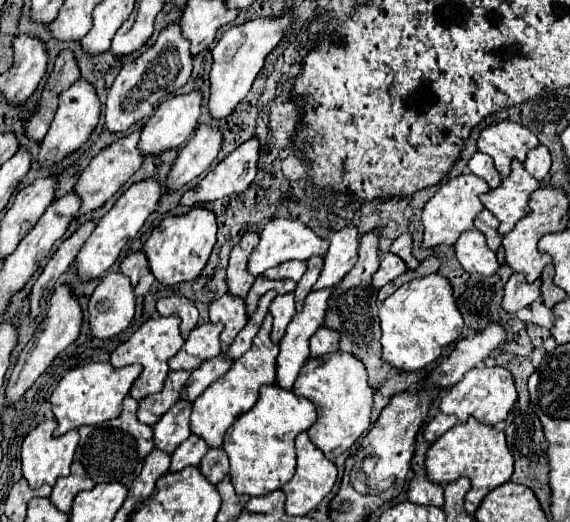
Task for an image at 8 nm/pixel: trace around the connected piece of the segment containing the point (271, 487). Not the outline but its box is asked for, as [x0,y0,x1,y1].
[224,384,316,496]

